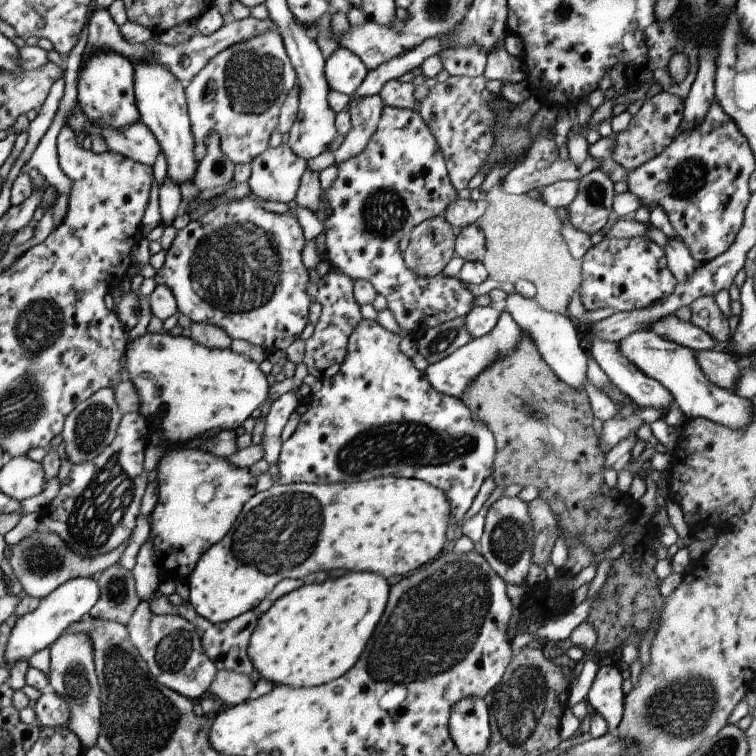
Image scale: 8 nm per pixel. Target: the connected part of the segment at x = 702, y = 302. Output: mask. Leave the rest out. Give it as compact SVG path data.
M712 296L695 298L689 304L691 311L690 323L703 330L715 342L725 342L730 339L728 318L723 316L716 306Z

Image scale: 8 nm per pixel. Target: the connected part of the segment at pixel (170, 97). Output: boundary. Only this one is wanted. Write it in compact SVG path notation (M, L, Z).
M143 60L134 68L133 93L139 121L153 134L167 166L166 176L179 188L185 180L193 184L193 174L197 172L197 158L193 154L193 136L187 117L184 88L177 78L165 70L159 62Z

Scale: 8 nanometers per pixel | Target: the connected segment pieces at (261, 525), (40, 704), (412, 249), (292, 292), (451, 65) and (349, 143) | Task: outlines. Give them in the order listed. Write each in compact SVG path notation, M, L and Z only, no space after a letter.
M388 475L367 481L351 483L274 484L268 490L257 492L254 496L251 496L251 498L243 504L241 513L237 514L237 518L233 520L233 525L228 533L226 533L219 542L215 542L208 550L205 550L204 554L201 554L201 557L197 560L187 580L189 590L188 602L200 618L202 617L209 623L216 624L228 622L240 616L243 612L253 610L253 608L269 594L269 590L271 590L277 582L289 578L303 578L303 576L309 574L309 572L317 572L317 570L367 570L367 572L373 572L373 574L381 574L383 578L389 578L389 576L407 576L409 572L417 570L419 566L433 562L434 558L437 558L437 556L441 554L443 543L446 541L445 533L450 518L447 496L445 496L441 490L437 490L435 486L413 478L407 479Z
M41 694L33 704L35 720L39 728L57 728L67 724L69 718L69 706L67 700L51 694Z
M442 215L423 220L409 234L409 245L403 252L405 266L415 276L438 276L454 255L456 235Z
M248 192L246 196L242 196L237 200L227 200L223 203L217 204L215 208L207 211L202 216L199 216L197 220L191 220L185 228L181 230L175 230L175 236L171 246L166 251L165 262L163 266L155 272L154 280L155 285L161 284L167 286L171 293L173 294L173 299L176 302L176 308L179 314L187 316L189 320L199 323L211 324L221 328L230 340L241 339L249 344L253 344L266 353L285 351L285 349L301 334L303 328L308 322L308 307L313 299L307 296L305 293L305 288L307 288L307 282L309 282L307 270L301 262L301 252L304 247L304 238L299 228L299 224L296 220L295 212L288 209L284 214L273 214L267 210L263 210L259 204L257 204L259 198L253 194L253 192Z
M451 46L445 48L438 54L443 70L450 76L465 76L467 78L477 78L484 72L486 56L477 46L459 48Z
M378 95L363 96L359 100L353 100L346 108L350 119L350 130L344 137L341 146L333 152L326 151L307 160L307 169L319 172L329 165L341 164L343 160L351 158L353 154L359 154L367 146L373 130L376 130L379 116L384 108Z

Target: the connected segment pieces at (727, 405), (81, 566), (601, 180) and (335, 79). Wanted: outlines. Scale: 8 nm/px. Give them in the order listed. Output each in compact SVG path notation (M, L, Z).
M637 330L627 334L617 342L619 352L648 378L657 380L671 394L674 406L678 407L684 418L705 418L710 422L729 426L729 428L745 428L751 418L751 402L739 398L731 391L713 386L699 370L692 349L678 346L675 342L656 336L653 332Z
M40 525L31 534L25 536L15 544L6 546L10 551L8 561L13 575L21 585L21 595L43 599L48 596L55 588L58 588L73 578L92 578L95 579L103 570L119 562L121 552L125 548L125 542L121 542L115 550L95 556L95 558L81 558L65 545L53 532Z
M598 169L579 178L575 198L565 206L569 226L589 237L601 233L612 210L613 184L611 178Z
M339 45L333 54L324 59L323 73L328 89L350 96L368 71L353 52Z

